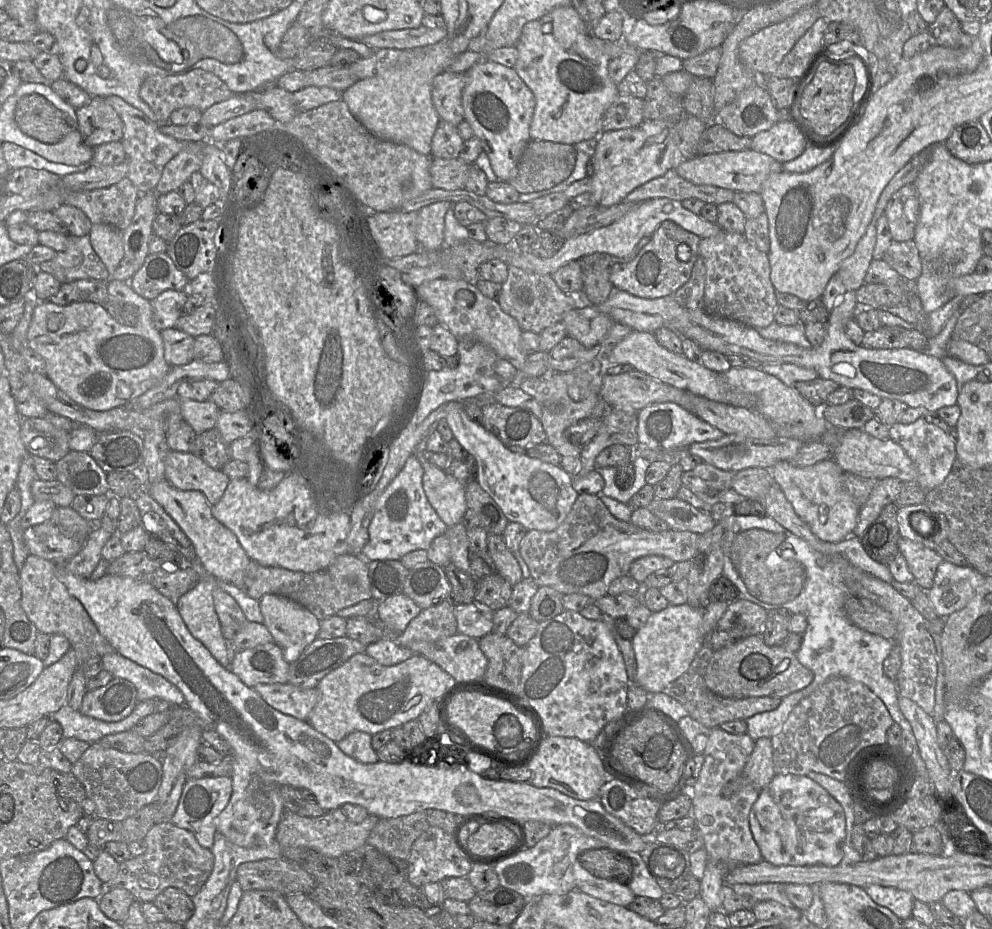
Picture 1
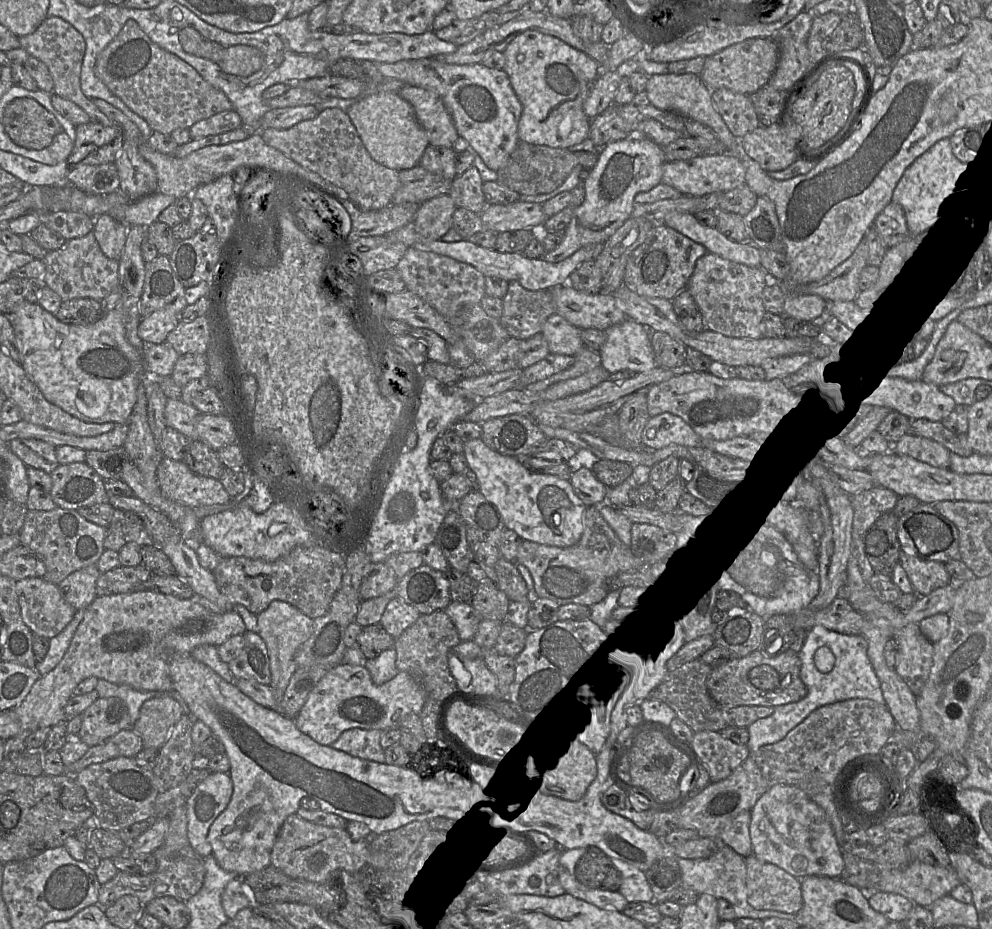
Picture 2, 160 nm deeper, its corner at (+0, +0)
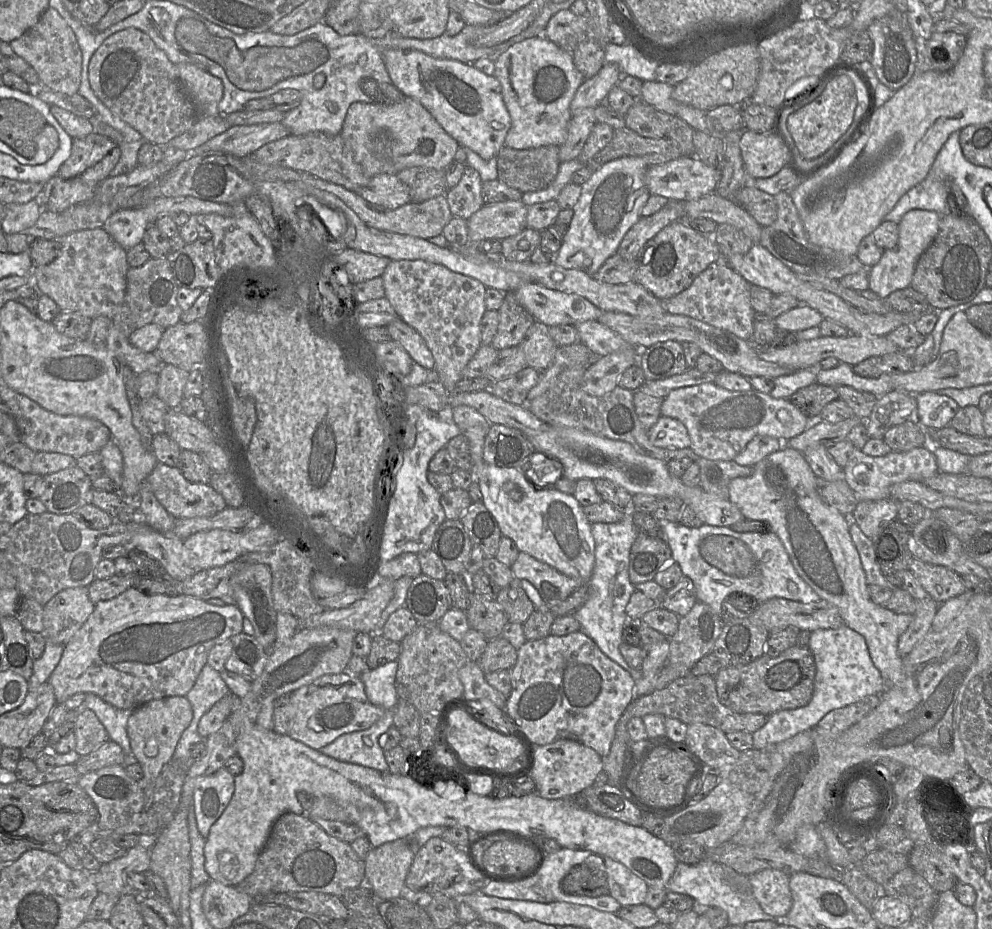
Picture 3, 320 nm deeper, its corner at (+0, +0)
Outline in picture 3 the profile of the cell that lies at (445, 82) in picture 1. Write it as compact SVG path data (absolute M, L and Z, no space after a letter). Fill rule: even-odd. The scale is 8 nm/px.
M404 96L395 104L352 103L346 113L340 136L353 152L355 161L370 177L395 174L410 167L445 170L455 157L458 142L447 134L429 111L414 98ZM378 131L388 132L391 139L391 158L379 160L371 152L371 139Z

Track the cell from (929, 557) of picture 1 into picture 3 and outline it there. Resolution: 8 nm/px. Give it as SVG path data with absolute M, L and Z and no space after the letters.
M913 558L908 570L927 592L928 597L939 605L966 593L961 576L945 566L932 565Z

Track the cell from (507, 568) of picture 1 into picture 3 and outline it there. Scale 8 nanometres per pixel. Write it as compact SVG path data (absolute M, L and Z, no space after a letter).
M514 578L504 588L500 588L495 600L506 613L510 622L524 624L534 612L535 607L521 585L521 580Z

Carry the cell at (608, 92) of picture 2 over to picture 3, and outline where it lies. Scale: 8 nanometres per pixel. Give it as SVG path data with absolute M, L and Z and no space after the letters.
M584 108L572 115L568 125L567 139L559 147L561 163L579 158L596 123L594 108Z

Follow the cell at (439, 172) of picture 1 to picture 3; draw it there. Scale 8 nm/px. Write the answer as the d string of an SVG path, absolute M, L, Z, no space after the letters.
M377 174L367 185L353 192L366 201L388 210L395 210L411 202L408 187L395 174Z

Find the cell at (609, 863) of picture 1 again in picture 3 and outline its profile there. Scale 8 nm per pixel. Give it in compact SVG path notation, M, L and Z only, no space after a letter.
M586 862L576 864L566 872L560 881L560 888L573 896L596 898L609 895L606 872Z

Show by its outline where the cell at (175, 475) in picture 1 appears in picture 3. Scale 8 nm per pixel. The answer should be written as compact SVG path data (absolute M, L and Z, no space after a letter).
M158 462L146 482L160 504L175 519L210 517L227 507L224 498L211 485L187 480L176 466Z

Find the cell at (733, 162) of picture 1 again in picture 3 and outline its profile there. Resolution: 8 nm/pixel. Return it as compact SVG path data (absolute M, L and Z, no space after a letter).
M694 155L680 156L664 164L650 166L645 175L645 187L651 195L687 202L714 193L720 178L720 169L705 164Z

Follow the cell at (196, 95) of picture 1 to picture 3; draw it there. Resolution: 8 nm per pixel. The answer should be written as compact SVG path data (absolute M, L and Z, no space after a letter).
M127 28L108 37L93 54L89 63L90 86L98 99L111 111L112 114L120 118L123 122L138 131L147 141L158 145L167 145L172 139L188 131L200 118L193 102L184 91L179 79L177 64L172 63L166 53L161 50L154 41L143 31L137 28Z

